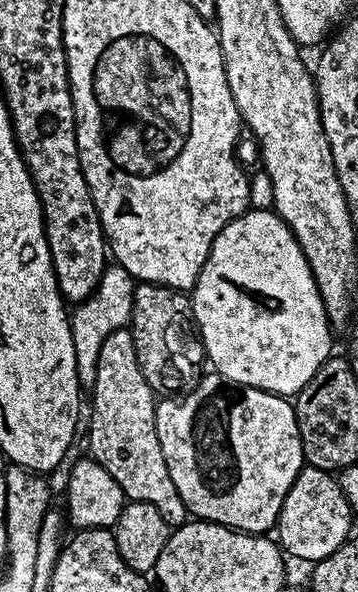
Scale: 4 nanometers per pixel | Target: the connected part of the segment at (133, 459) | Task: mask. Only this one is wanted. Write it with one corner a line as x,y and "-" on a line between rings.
129,328
108,335
100,347
96,385
88,409
89,405
89,456
98,461
112,479
116,479
123,498
152,503
171,527
185,525
188,510
184,499
180,499
180,491
176,491
176,483
172,483
172,475
168,475
168,463
164,463
164,451
160,451
160,439
156,435
156,393
140,371

